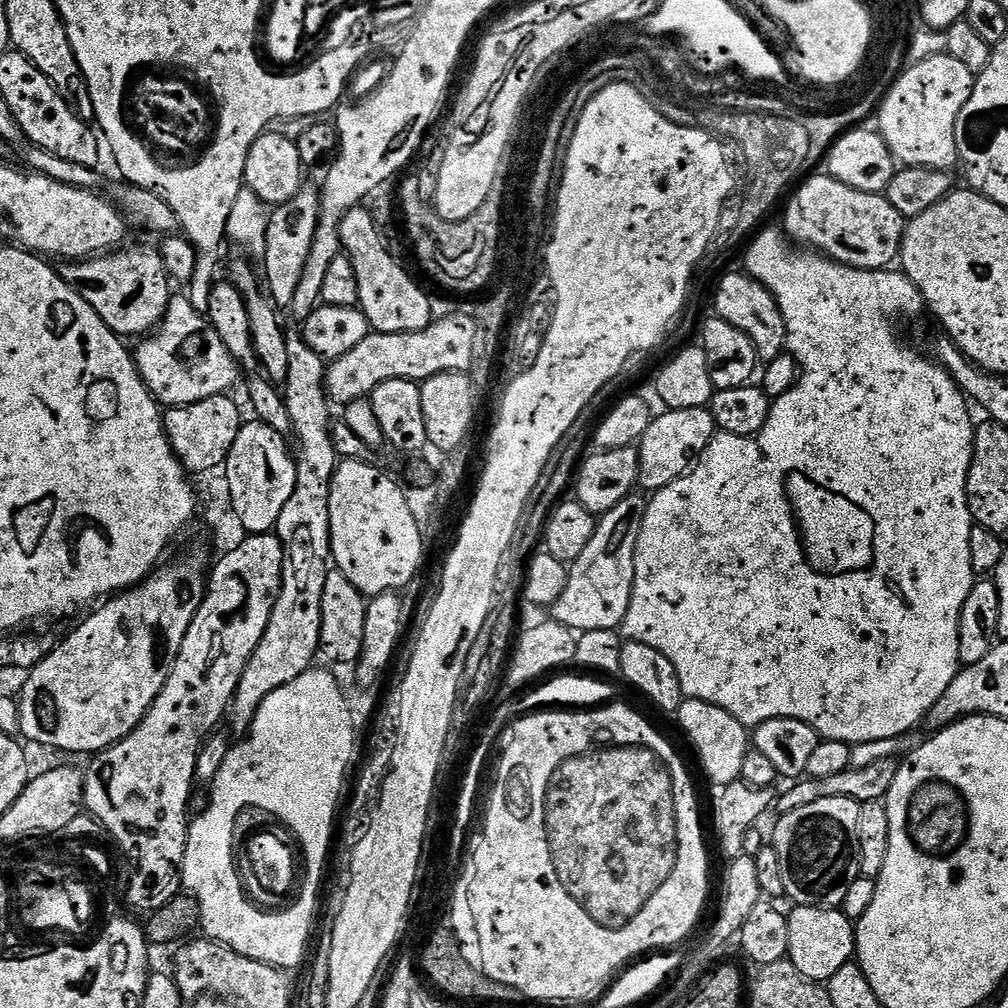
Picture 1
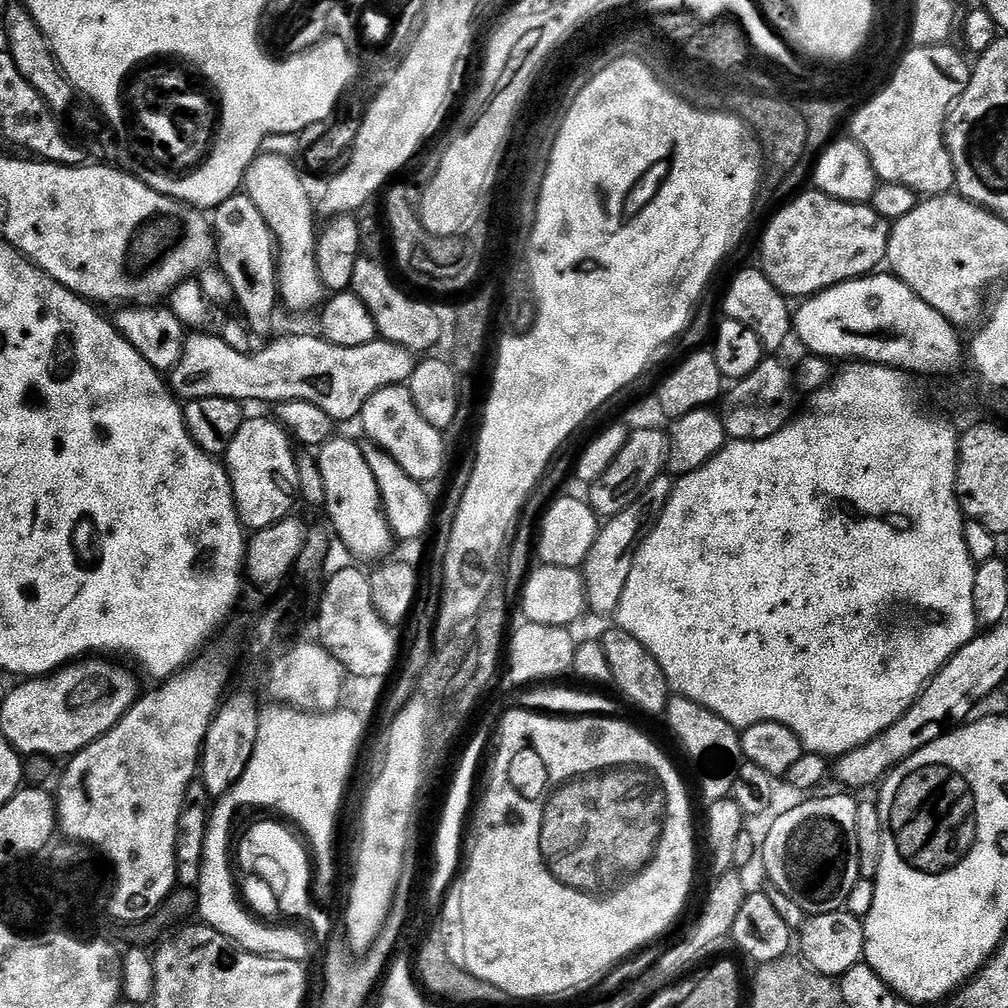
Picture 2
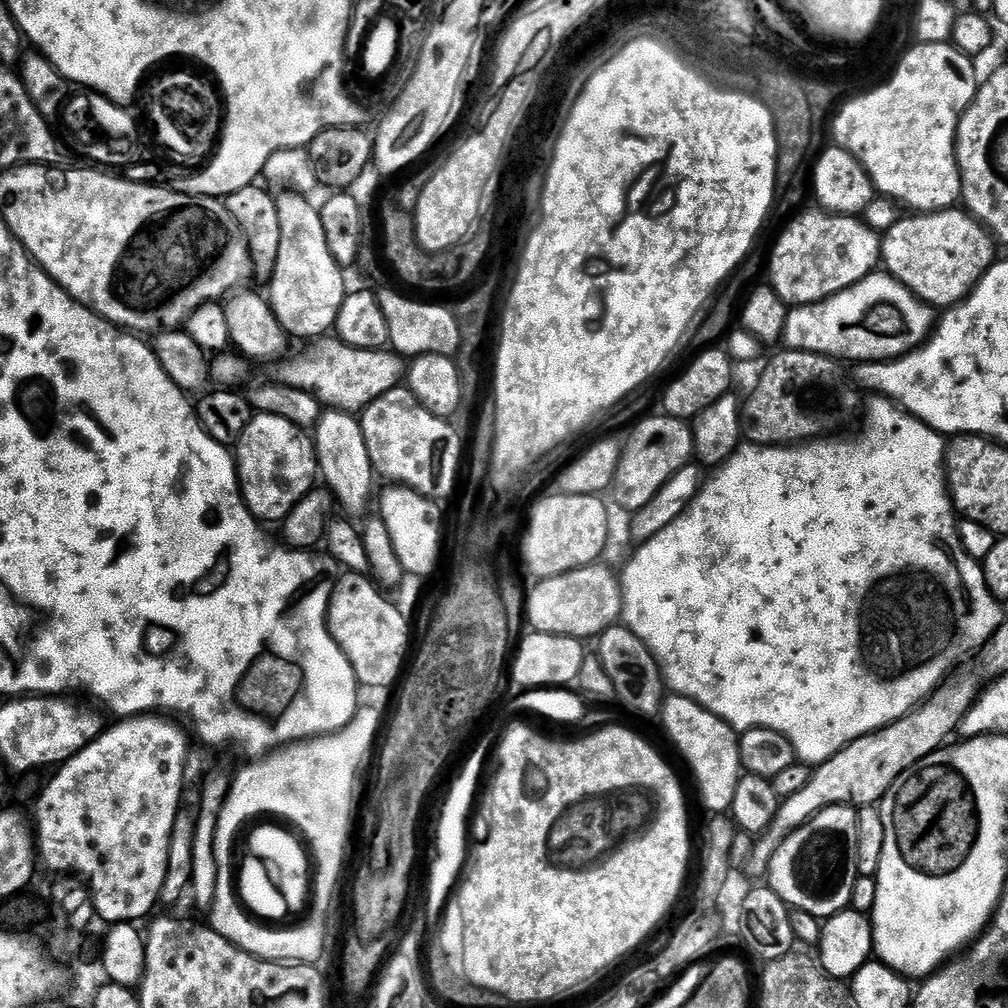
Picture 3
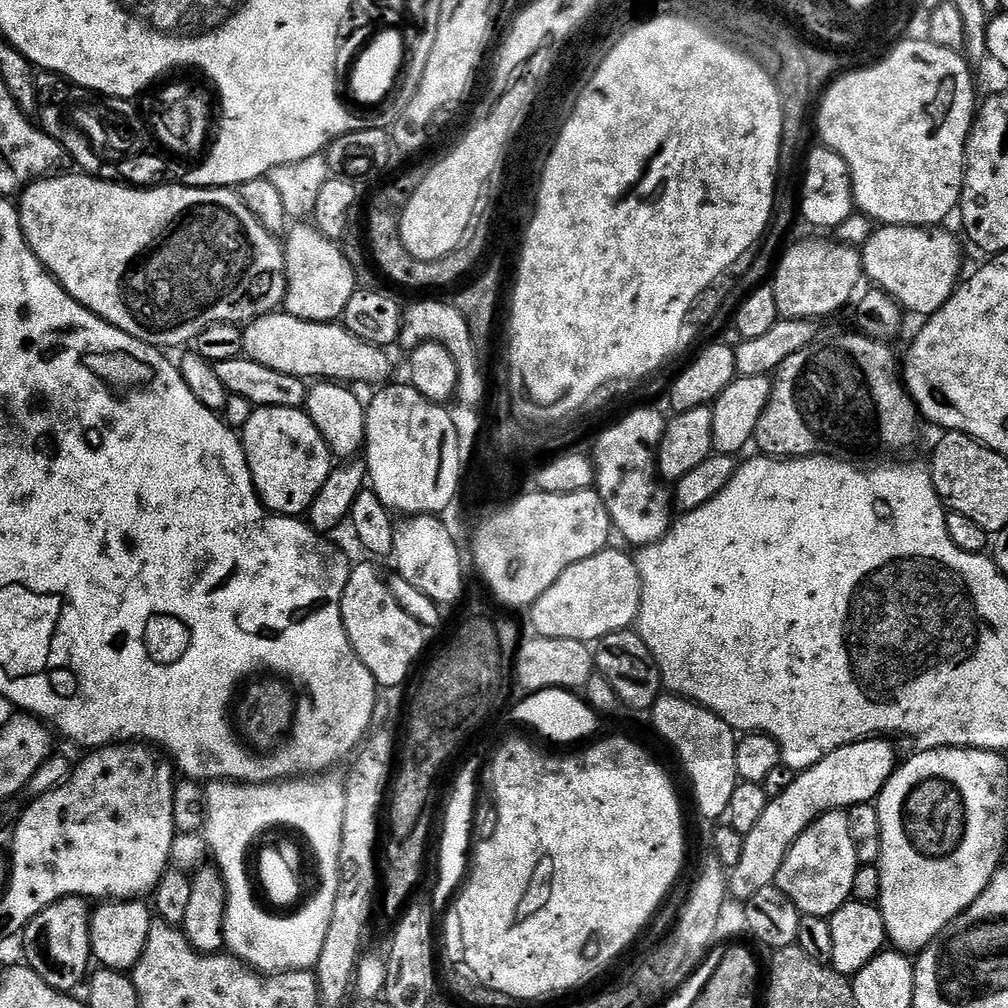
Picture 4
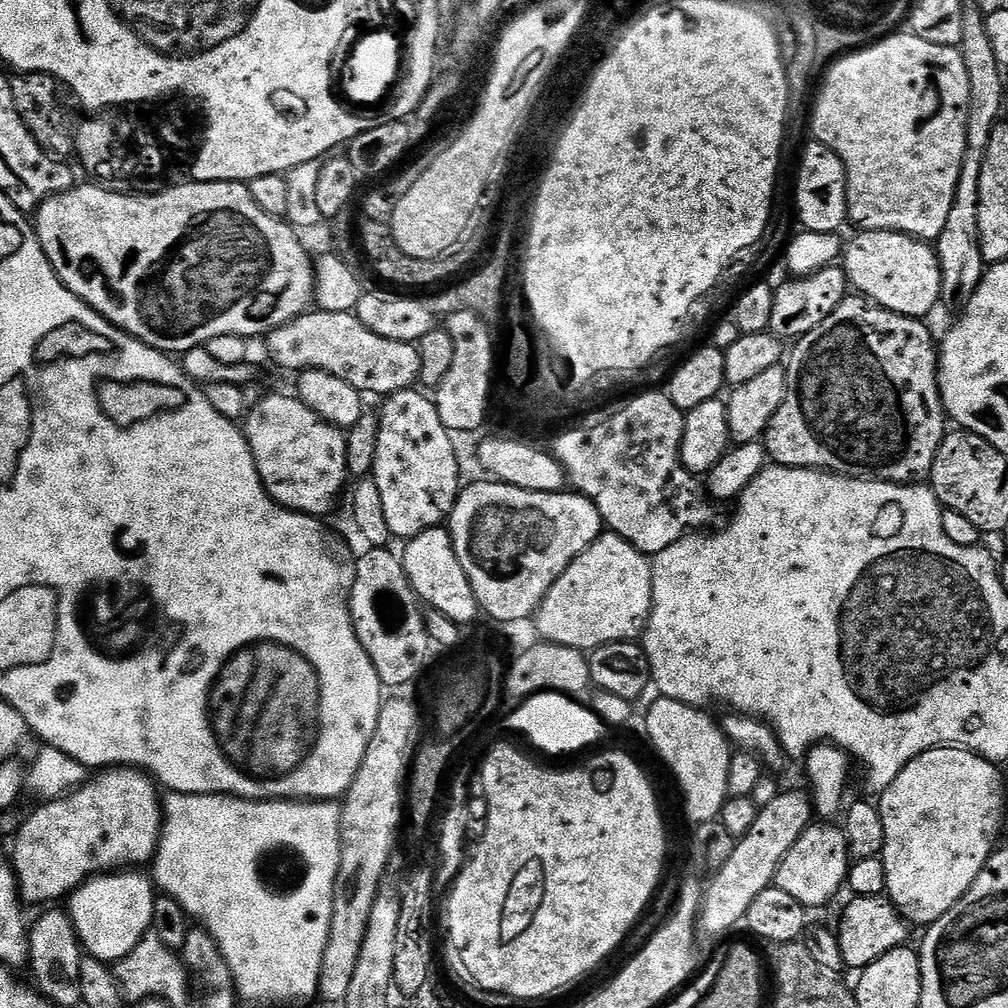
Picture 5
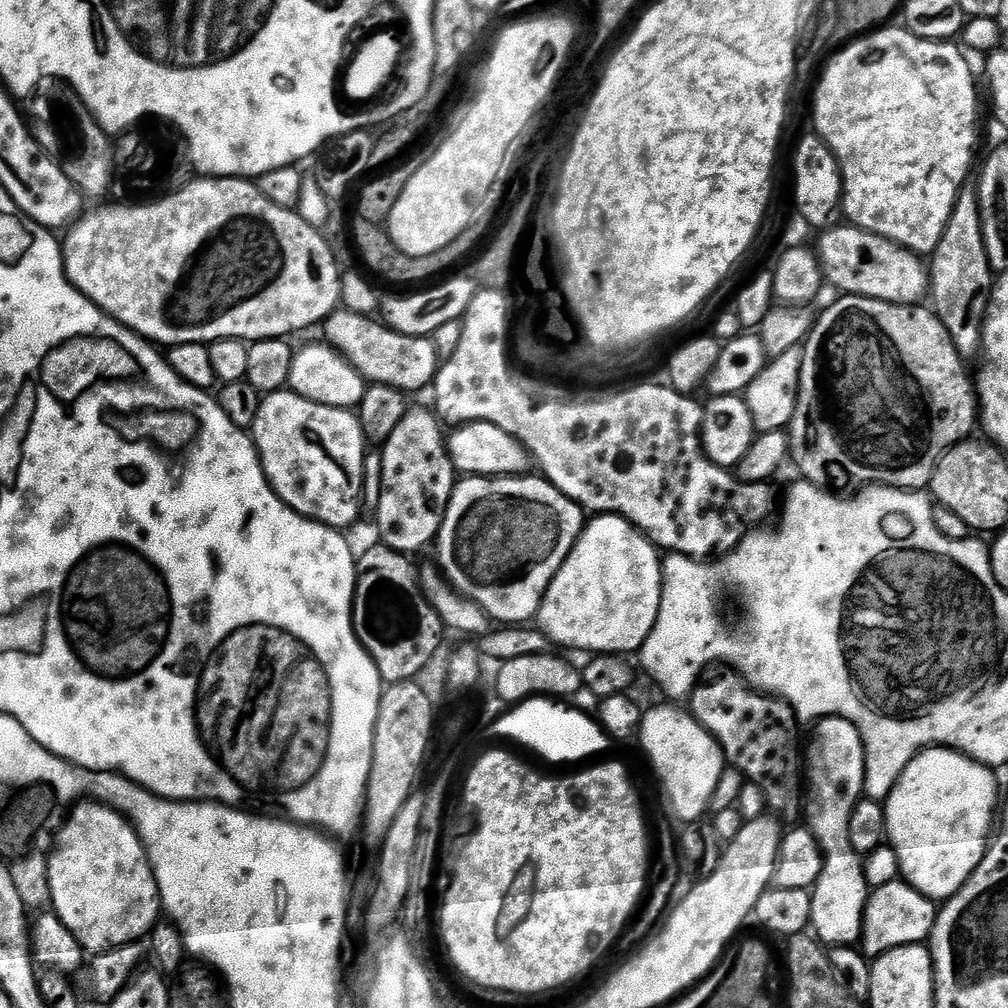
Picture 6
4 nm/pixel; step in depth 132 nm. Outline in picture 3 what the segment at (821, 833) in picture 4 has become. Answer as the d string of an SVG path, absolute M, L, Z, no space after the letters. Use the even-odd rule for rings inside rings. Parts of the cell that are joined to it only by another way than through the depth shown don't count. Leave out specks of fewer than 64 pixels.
M847 804L823 808L781 840L771 853L766 884L788 903L789 909L806 910L806 914L827 918L851 905L854 886L861 875L858 870L857 815L857 809Z

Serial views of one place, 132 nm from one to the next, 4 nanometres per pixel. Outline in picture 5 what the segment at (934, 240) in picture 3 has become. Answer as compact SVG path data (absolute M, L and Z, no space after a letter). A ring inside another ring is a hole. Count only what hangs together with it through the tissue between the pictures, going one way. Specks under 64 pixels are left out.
M861 231L843 245L842 267L848 283L871 303L903 316L928 318L941 303L940 263L931 243L900 232Z

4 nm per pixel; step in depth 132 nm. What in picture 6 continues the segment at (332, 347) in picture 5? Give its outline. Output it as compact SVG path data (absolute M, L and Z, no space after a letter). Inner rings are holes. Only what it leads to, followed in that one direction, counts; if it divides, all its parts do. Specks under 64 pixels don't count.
M347 310L333 312L323 321L323 328L328 335L327 343L349 360L368 384L381 384L405 394L413 394L422 391L431 380L433 383L437 379L442 361L427 336L398 334L379 319L359 316Z

